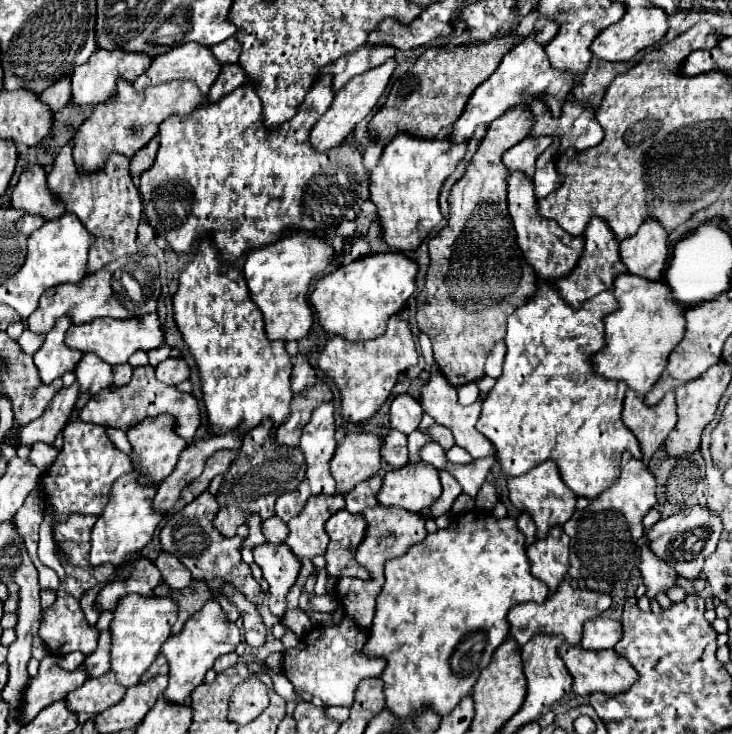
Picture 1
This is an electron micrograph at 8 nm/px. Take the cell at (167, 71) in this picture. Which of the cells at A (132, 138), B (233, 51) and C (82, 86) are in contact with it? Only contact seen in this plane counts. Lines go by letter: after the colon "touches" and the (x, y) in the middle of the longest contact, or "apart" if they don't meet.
A: touches (169, 81)
B: touches (215, 57)
C: touches (144, 72)

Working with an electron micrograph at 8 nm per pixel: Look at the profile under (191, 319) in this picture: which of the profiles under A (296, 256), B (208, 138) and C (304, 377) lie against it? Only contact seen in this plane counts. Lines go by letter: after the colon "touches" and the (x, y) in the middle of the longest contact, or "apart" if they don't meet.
A: touches (258, 309)
B: touches (215, 248)
C: touches (290, 376)

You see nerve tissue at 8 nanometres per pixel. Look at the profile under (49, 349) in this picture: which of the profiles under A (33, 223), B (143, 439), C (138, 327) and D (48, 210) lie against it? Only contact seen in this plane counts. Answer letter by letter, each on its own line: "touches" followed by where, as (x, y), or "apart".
A: apart
B: apart
C: touches (69, 345)
D: apart

